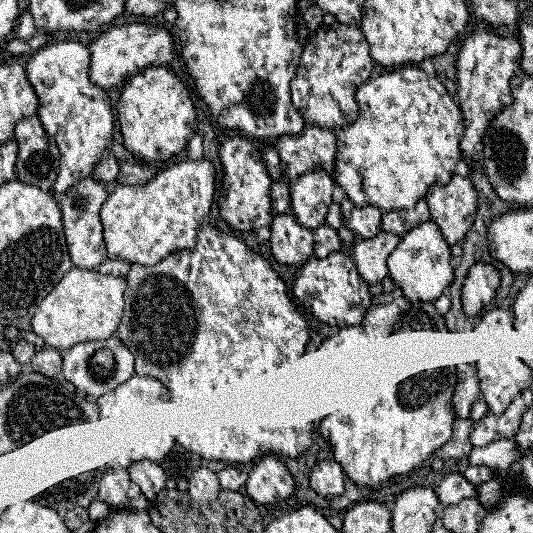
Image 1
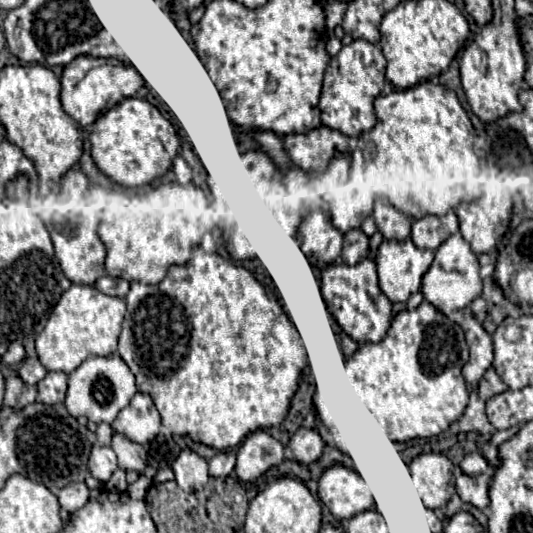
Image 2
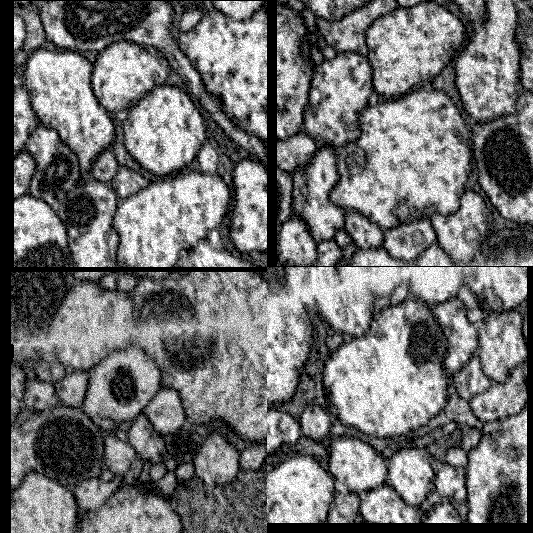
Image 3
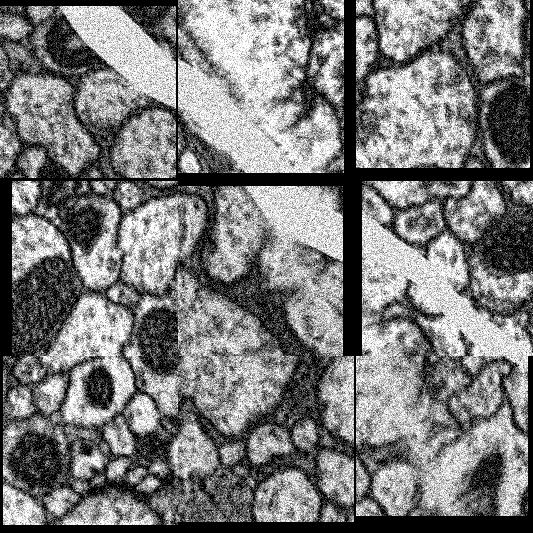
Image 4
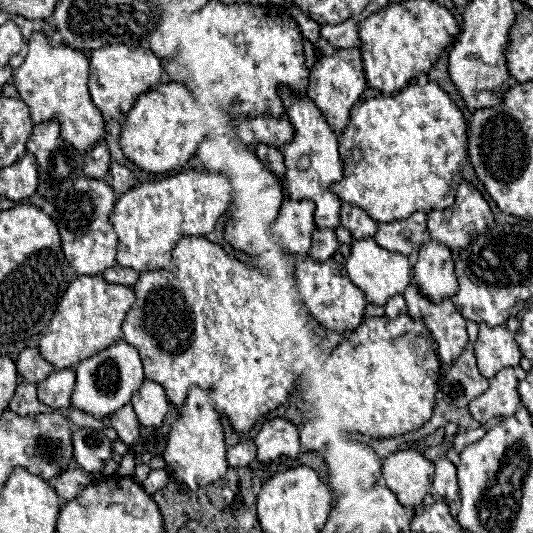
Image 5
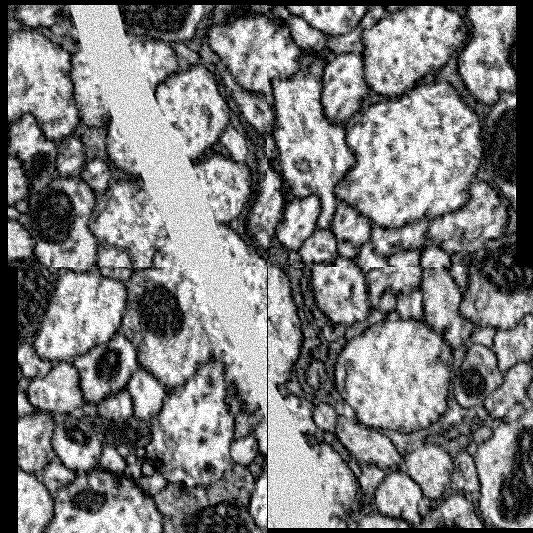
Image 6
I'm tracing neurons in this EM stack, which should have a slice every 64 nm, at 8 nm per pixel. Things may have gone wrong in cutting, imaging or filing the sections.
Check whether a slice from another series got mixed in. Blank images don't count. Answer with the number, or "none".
none

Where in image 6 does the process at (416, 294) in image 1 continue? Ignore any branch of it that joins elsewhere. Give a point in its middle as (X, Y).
(435, 263)

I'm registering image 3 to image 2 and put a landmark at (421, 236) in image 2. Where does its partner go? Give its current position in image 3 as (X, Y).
(397, 246)

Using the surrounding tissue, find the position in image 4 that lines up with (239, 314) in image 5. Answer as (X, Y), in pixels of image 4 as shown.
(212, 343)

